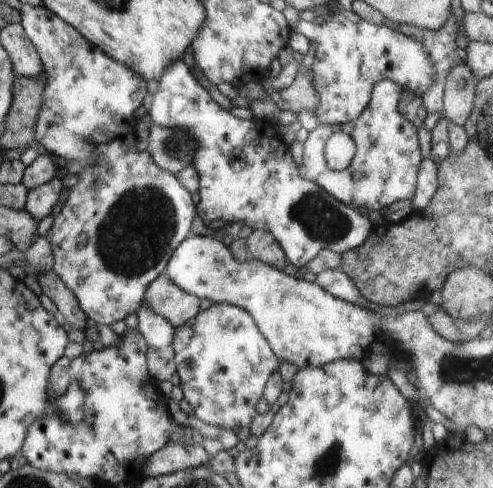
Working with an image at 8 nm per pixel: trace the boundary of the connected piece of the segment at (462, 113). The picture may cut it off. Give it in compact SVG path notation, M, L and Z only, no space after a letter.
M453 64L443 93L443 115L458 126L463 126L473 110L477 80L470 68Z

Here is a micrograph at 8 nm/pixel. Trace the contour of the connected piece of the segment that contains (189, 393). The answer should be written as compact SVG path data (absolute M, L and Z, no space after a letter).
M214 303L208 310L199 312L187 325L175 330L172 346L180 388L195 416L206 424L229 430L234 426L250 427L252 418L256 416L256 402L262 398L264 392L264 384L272 372L279 370L281 361L272 354L268 342L249 312L228 303Z

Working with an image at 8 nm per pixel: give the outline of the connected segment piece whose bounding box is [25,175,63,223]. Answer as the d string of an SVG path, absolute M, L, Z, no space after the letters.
M57 175L50 182L28 190L25 210L34 222L39 223L50 215L52 208L59 202L62 189L61 175Z

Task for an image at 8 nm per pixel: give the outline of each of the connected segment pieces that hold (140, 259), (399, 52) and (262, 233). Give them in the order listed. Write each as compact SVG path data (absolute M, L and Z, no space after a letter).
M22 4L21 24L26 36L37 48L46 74L42 109L34 126L34 142L43 145L52 156L68 161L84 161L78 183L70 188L68 200L54 218L47 234L52 246L52 271L76 296L78 304L96 324L113 325L137 313L144 304L146 290L168 268L172 252L188 237L196 216L194 202L176 175L161 170L152 162L148 150L134 150L134 110L144 102L147 81L117 59L110 58L100 47L93 46L84 35L69 26L43 4Z
M337 6L334 12L325 17L324 24L317 25L301 19L291 30L294 30L295 34L302 34L308 41L315 41L318 45L315 51L316 58L311 66L313 73L317 74L317 79L314 80L314 84L316 84L314 90L320 96L320 102L318 102L315 116L321 124L341 126L361 117L369 107L377 83L383 79L396 82L398 86L402 86L403 92L408 90L416 96L422 96L434 82L435 68L430 63L428 54L424 52L424 46L420 42L404 36L402 30L398 30L398 26L392 24L378 26L378 22L366 21L366 18L362 18L362 14L355 14L353 11L346 11Z
M256 228L246 239L248 251L253 258L282 270L286 266L285 252L282 251L277 239L270 232Z

